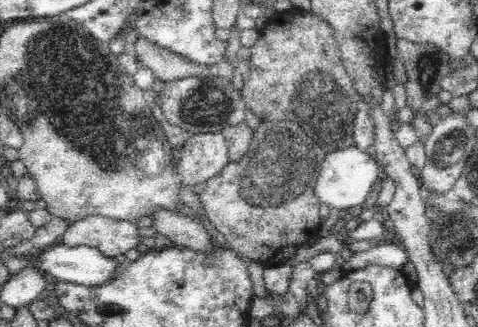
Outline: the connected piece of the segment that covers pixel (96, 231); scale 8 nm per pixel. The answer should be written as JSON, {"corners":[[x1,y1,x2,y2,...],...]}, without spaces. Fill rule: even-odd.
{"corners":[[90,216,68,226,60,243,70,247,93,247,110,257,125,255,142,242,134,222]]}

